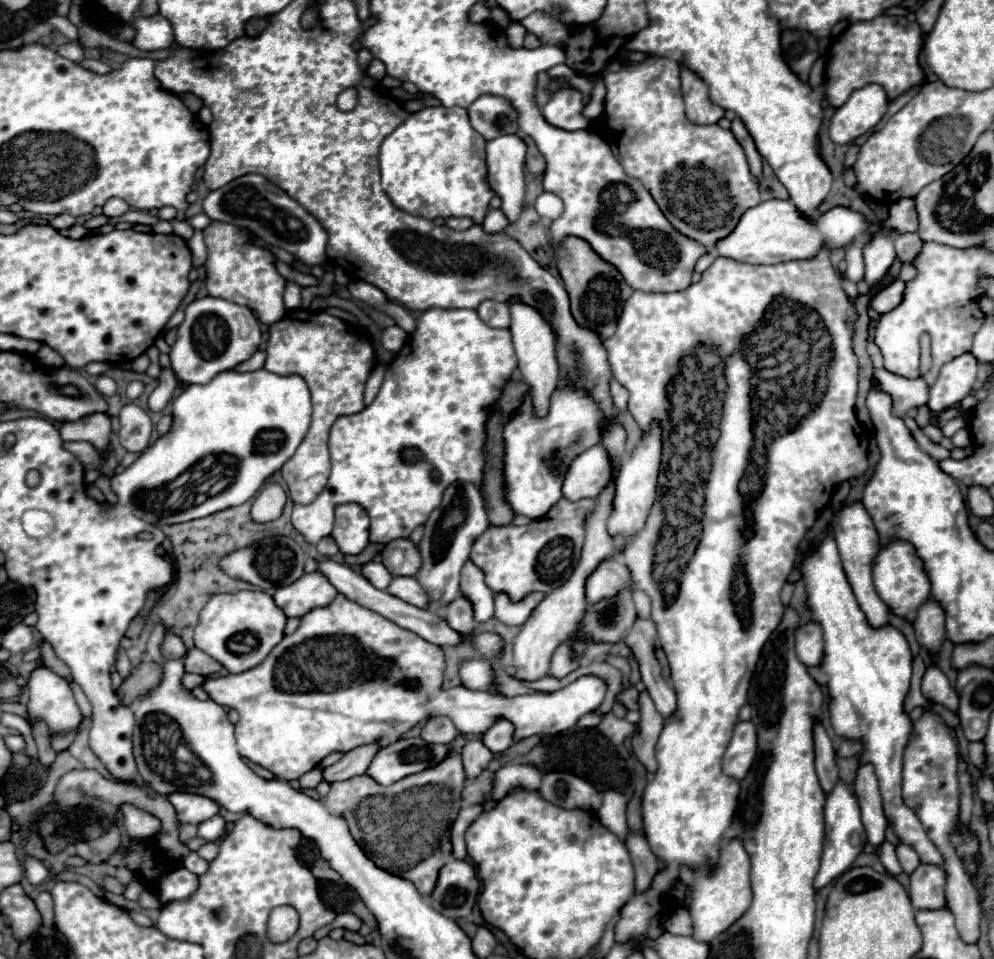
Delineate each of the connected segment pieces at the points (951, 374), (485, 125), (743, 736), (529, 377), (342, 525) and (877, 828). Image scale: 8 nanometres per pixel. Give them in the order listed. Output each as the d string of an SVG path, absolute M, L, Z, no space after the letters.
M972 354L958 356L950 364L944 364L936 384L930 388L928 408L934 414L940 414L946 408L960 404L974 388L978 372L978 362Z
M480 96L468 108L472 128L486 140L494 140L504 134L518 134L518 112L508 98Z
M750 720L738 722L734 728L734 736L726 748L724 758L722 758L724 772L736 780L742 780L754 762L756 748L758 748L756 726Z
M512 296L506 304L510 308L510 318L512 318L510 334L512 334L514 350L516 350L516 356L518 356L518 368L522 372L522 378L526 380L526 384L532 390L530 394L532 394L532 400L534 400L534 410L538 412L538 416L544 416L546 410L548 410L550 394L556 390L556 382L558 382L558 360L556 360L554 328L542 316L542 312L538 312L538 308L522 302L520 296Z
M342 504L336 508L336 524L332 538L342 554L360 554L368 546L368 516L358 504Z
M870 762L858 764L854 792L858 798L860 810L862 810L862 824L866 828L868 842L872 846L878 846L884 840L886 816L882 810L882 796L880 796L880 788L878 788L878 778L876 778L874 766Z

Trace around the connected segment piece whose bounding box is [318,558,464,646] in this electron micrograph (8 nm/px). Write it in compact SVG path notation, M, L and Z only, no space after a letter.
M328 558L328 560L320 560L320 562L318 562L318 572L324 574L324 576L328 578L328 582L330 582L340 594L344 594L348 600L352 600L352 602L356 602L356 604L360 604L360 606L364 606L364 608L370 608L370 610L382 614L384 618L392 620L394 624L398 624L398 626L402 626L402 628L406 628L406 630L416 632L418 636L422 636L424 640L428 640L428 642L432 642L432 644L436 644L436 646L448 646L448 644L450 644L450 646L456 646L456 644L460 644L460 642L464 640L458 632L454 632L454 630L446 624L444 616L440 616L438 612L420 610L420 608L416 608L416 606L412 606L412 604L406 604L406 602L398 600L396 596L392 596L392 594L388 594L388 592L382 592L382 590L374 588L364 576L356 574L356 572L354 572L350 566L346 566L346 564L338 564L338 562L330 560L330 558Z

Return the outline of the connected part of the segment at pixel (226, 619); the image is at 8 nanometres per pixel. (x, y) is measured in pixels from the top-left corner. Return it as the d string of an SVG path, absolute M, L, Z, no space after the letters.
M260 590L216 594L200 612L200 620L194 630L194 644L220 662L228 672L238 674L258 666L270 654L284 636L284 624L284 612L274 604L272 596Z

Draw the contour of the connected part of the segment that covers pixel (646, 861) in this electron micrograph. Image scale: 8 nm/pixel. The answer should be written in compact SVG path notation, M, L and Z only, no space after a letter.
M628 832L626 848L630 852L634 872L636 872L636 892L642 892L650 886L652 876L658 872L658 860L640 832Z

